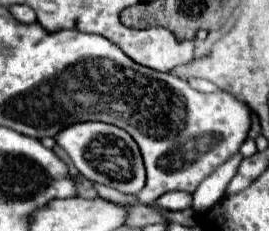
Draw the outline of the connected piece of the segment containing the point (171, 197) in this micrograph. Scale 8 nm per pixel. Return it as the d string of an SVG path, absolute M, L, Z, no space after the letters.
M167 192L161 198L157 198L157 204L167 210L185 210L191 208L191 194L189 192Z

